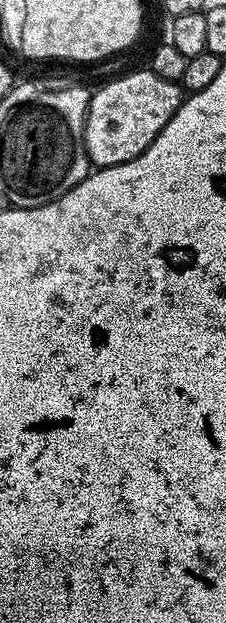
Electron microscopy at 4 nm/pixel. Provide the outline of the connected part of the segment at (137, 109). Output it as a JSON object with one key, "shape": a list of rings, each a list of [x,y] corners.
{"shape":[[[130,71],[119,79],[103,85],[90,97],[86,110],[84,145],[86,156],[95,168],[111,167],[132,161],[168,125],[168,121],[178,112],[184,92],[181,82],[173,83],[160,77],[155,71]]]}

